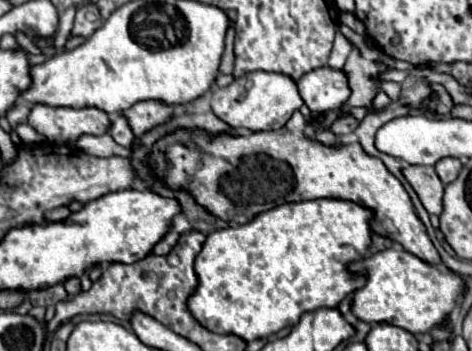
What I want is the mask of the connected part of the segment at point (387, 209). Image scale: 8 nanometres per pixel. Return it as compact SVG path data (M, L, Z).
M295 111L293 117L287 121L287 125L279 131L259 131L249 137L229 137L229 135L217 135L209 139L201 131L177 131L173 135L167 135L165 139L155 143L155 151L151 153L149 161L153 163L153 169L157 175L161 175L167 181L167 187L171 189L189 189L197 203L201 203L209 213L221 217L227 223L249 223L255 215L269 211L273 207L279 207L283 203L293 201L309 201L309 199L341 199L341 201L353 201L359 205L365 205L373 211L371 219L371 231L383 237L389 237L391 241L399 243L407 253L419 257L421 261L429 265L441 265L441 257L437 249L433 247L425 225L415 215L411 197L403 189L403 185L387 171L381 159L369 157L359 143L345 145L345 147L325 147L321 143L315 143L311 139L305 139L305 117Z

